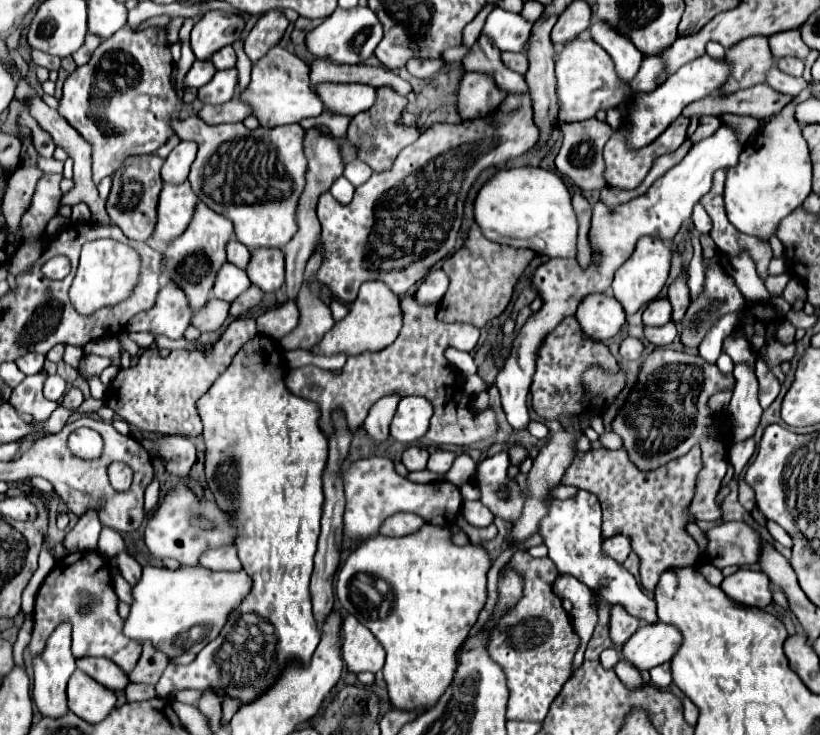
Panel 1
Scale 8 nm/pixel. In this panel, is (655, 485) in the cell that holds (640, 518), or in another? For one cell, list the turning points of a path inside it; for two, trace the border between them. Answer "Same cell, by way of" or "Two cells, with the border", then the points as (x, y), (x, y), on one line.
Same cell, by way of (654, 505)

